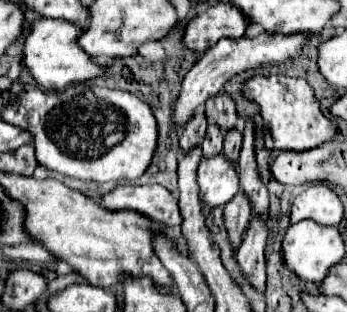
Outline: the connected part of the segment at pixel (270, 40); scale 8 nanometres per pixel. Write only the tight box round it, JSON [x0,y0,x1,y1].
[173,30,305,130]

